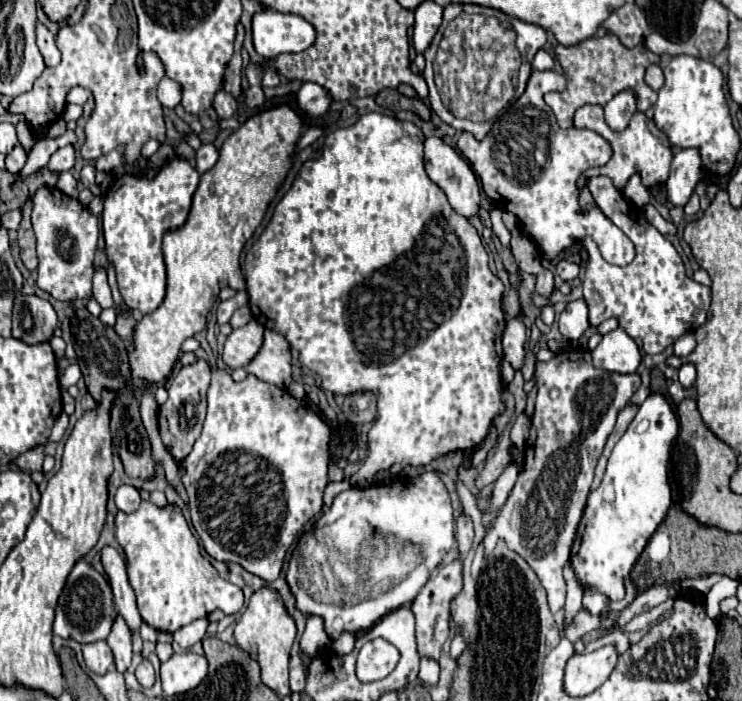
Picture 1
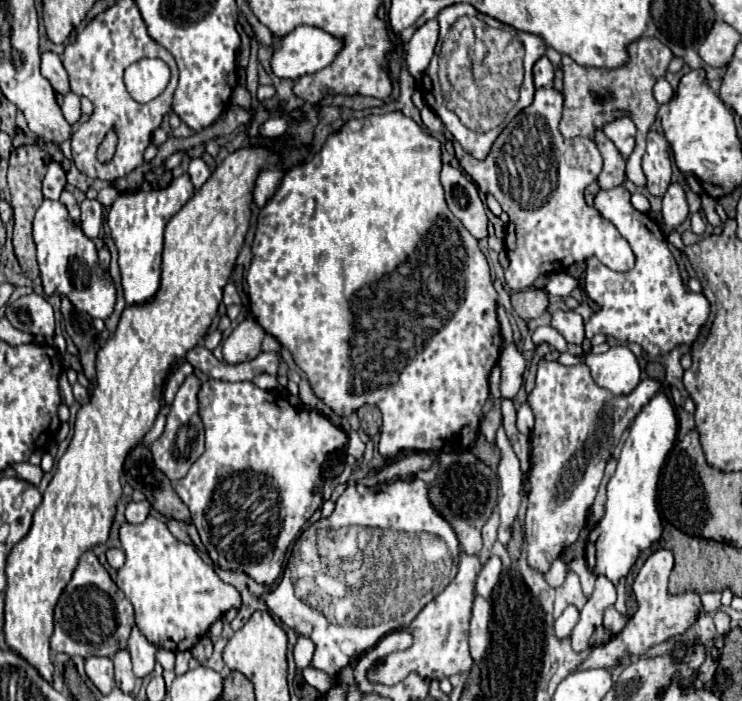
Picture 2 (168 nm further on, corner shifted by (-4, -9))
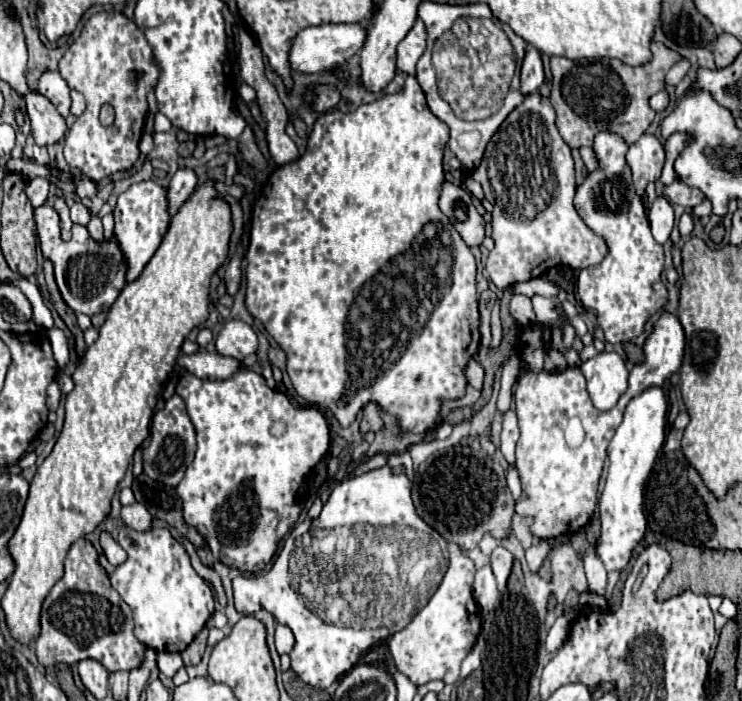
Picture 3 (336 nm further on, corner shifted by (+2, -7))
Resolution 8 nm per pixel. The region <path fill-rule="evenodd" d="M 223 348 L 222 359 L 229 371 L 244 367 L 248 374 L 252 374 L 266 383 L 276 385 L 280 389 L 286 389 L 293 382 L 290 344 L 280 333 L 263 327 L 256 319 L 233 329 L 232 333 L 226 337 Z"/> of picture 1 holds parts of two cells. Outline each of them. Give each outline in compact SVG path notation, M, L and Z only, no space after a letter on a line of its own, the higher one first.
M256 319L248 321L246 325L233 329L226 337L222 359L229 371L246 368L246 365L254 359L264 340L265 327Z
M265 328L262 347L245 369L261 381L286 389L293 382L290 351L284 336Z

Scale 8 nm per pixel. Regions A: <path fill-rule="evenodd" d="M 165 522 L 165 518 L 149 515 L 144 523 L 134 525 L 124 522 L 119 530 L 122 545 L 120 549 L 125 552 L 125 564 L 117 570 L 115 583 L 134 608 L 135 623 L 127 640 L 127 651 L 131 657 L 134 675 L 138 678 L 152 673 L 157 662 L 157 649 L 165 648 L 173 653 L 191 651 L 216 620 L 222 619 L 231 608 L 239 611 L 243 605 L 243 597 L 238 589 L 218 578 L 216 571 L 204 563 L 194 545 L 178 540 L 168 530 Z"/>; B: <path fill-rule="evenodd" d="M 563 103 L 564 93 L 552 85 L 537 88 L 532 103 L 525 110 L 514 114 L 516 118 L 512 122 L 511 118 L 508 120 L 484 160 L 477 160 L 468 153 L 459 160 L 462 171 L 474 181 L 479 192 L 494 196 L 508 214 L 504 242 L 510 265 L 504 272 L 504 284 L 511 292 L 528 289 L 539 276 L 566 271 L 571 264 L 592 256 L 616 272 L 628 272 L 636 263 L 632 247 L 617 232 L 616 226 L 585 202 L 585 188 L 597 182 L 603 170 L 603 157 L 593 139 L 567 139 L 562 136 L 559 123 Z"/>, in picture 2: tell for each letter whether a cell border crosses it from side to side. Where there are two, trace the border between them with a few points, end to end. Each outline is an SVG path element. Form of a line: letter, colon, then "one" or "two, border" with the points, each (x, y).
A: two, border (136, 623), (141, 633), (157, 648)
B: one

